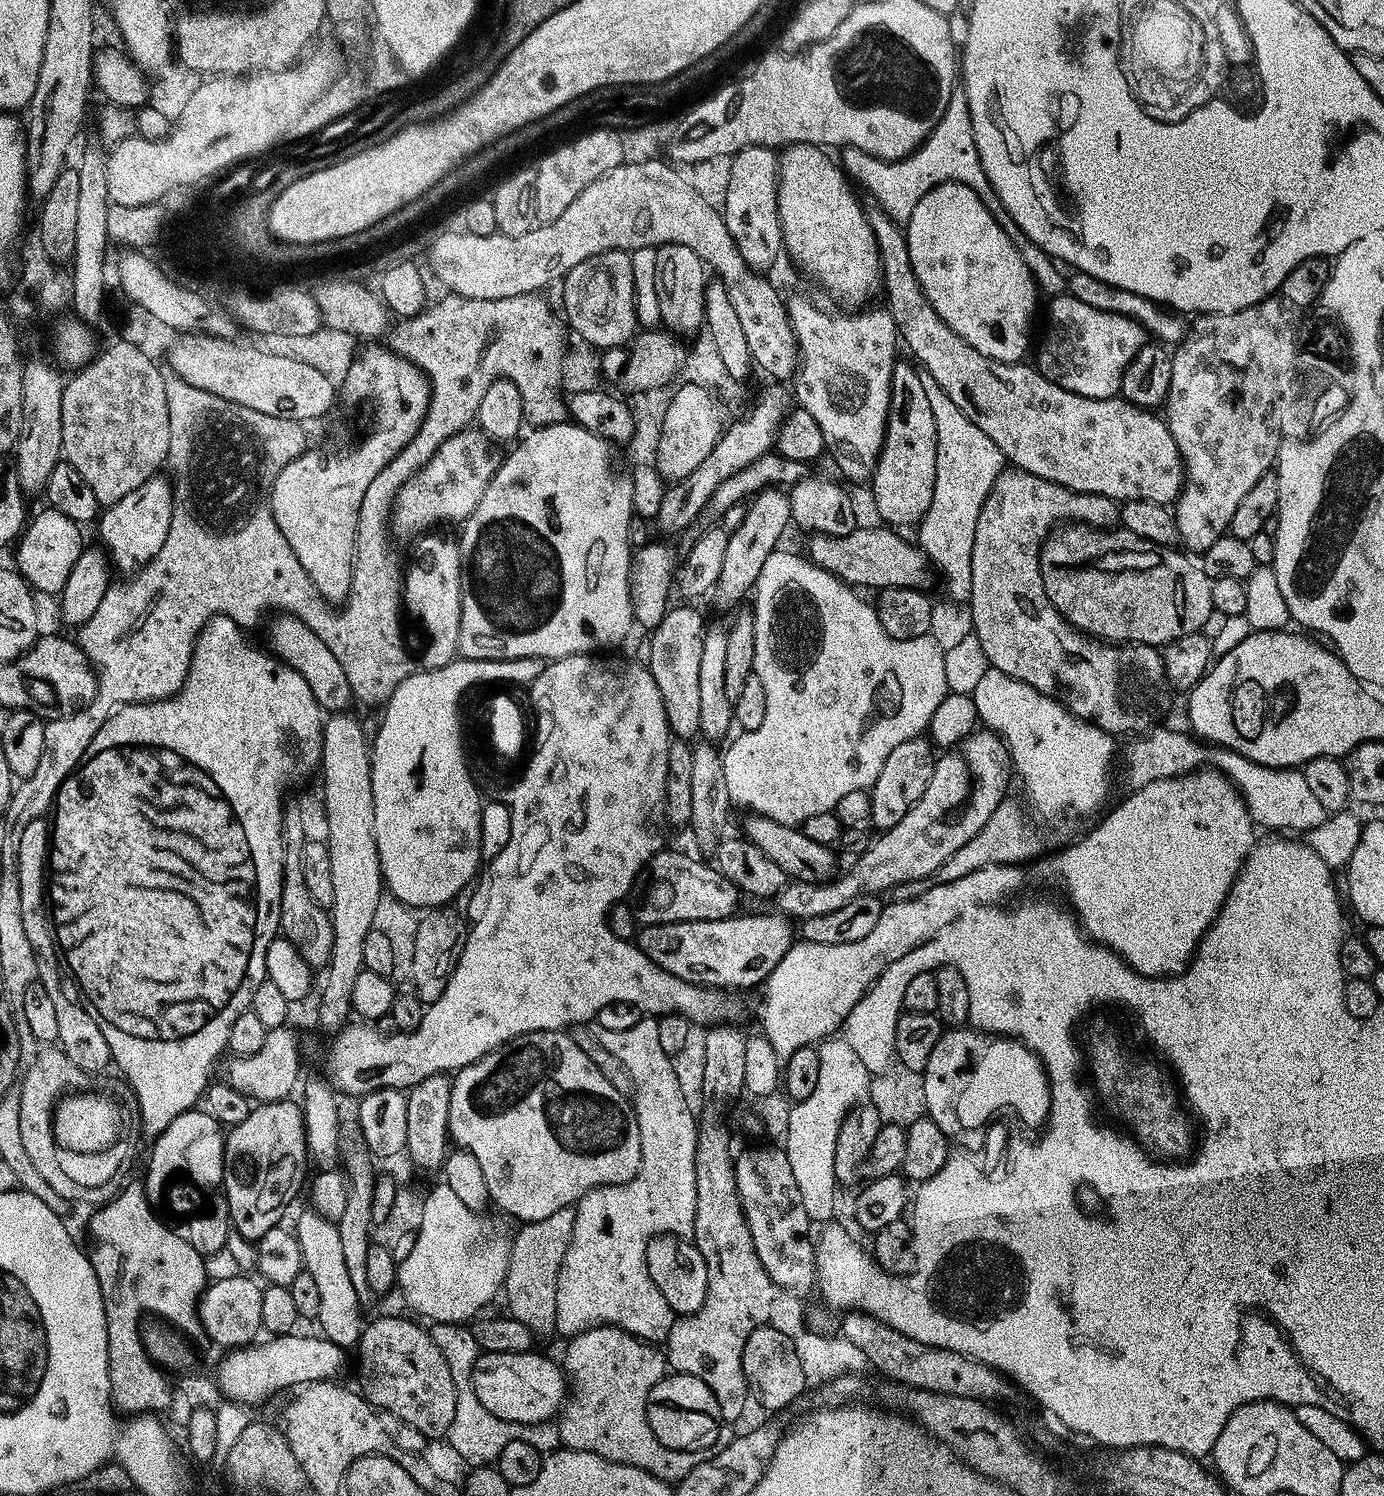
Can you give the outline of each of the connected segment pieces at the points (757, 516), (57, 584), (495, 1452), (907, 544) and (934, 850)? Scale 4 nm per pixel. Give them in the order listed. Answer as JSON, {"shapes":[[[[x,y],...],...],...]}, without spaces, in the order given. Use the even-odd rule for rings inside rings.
{"shapes":[[[[765,487],[751,497],[747,505],[748,513],[742,520],[742,524],[728,533],[726,542],[726,555],[722,562],[722,574],[718,574],[715,595],[720,595],[726,603],[732,604],[740,600],[744,595],[751,593],[756,587],[758,574],[762,574],[762,566],[766,558],[777,551],[780,535],[792,524],[792,511],[788,501],[788,492],[783,487]]],[[[47,506],[41,508],[41,512],[33,520],[31,517],[27,521],[15,545],[17,548],[14,564],[20,575],[37,593],[45,592],[46,595],[55,597],[63,592],[66,578],[70,578],[70,570],[74,570],[74,562],[78,562],[78,558],[84,552],[86,541],[80,533],[83,532],[81,525],[66,518],[66,514],[58,514],[58,510]]],[[[433,1323],[430,1331],[432,1333],[434,1346],[438,1346],[438,1350],[442,1350],[442,1358],[446,1358],[446,1366],[450,1366],[450,1374],[454,1378],[454,1390],[456,1391],[454,1422],[450,1426],[446,1440],[447,1443],[452,1443],[453,1450],[468,1463],[468,1466],[491,1465],[498,1460],[506,1444],[508,1442],[514,1442],[515,1440],[528,1442],[530,1446],[536,1447],[541,1454],[551,1454],[561,1447],[559,1423],[519,1424],[518,1422],[510,1422],[509,1420],[503,1420],[494,1414],[490,1414],[490,1410],[486,1410],[486,1406],[482,1406],[482,1402],[478,1402],[478,1398],[474,1394],[474,1386],[472,1385],[472,1371],[474,1370],[474,1362],[478,1355],[478,1345],[476,1342],[476,1333],[471,1327],[468,1328],[468,1326],[464,1324]]],[[[858,526],[845,536],[827,536],[821,532],[809,535],[806,555],[832,576],[857,589],[918,588],[923,589],[928,580],[930,561],[912,540],[904,540],[888,526],[864,528]]],[[[975,730],[969,733],[964,740],[958,741],[935,757],[933,773],[922,796],[914,802],[909,812],[896,826],[881,831],[877,835],[877,840],[875,837],[869,843],[868,849],[851,861],[852,869],[849,872],[841,871],[835,878],[829,878],[818,884],[807,884],[801,880],[789,882],[781,892],[776,893],[775,907],[783,915],[802,922],[806,918],[830,914],[830,910],[838,910],[846,906],[846,902],[859,896],[884,894],[895,884],[914,882],[918,878],[934,874],[934,870],[938,870],[938,866],[942,866],[942,862],[946,862],[946,858],[950,858],[954,850],[966,846],[966,842],[970,842],[970,838],[974,838],[974,834],[978,834],[978,830],[982,830],[982,826],[986,826],[986,822],[993,820],[999,813],[996,811],[1004,800],[1004,791],[1008,788],[1008,772],[1010,776],[1011,768],[1012,760],[1008,756],[1008,747],[995,732]]]]}

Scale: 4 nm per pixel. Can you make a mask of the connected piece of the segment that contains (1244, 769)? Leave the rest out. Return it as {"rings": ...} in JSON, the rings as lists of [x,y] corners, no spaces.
{"rings":[[[1156,726],[1147,734],[1137,735],[1133,739],[1136,741],[1125,752],[1123,749],[1124,780],[1129,784],[1127,786],[1129,789],[1135,790],[1159,780],[1171,780],[1174,776],[1184,776],[1187,772],[1194,772],[1207,766],[1222,773],[1240,792],[1253,825],[1262,824],[1274,830],[1307,832],[1322,824],[1327,818],[1328,814],[1319,805],[1318,798],[1311,793],[1303,771],[1262,766],[1229,748],[1209,746],[1187,731],[1171,732],[1164,727]]]}

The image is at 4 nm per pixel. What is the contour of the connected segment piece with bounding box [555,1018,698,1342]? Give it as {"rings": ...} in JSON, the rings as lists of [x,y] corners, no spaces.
{"rings":[[[640,1018],[637,1024],[624,1028],[621,1032],[599,1033],[599,1042],[626,1066],[632,1079],[630,1103],[636,1113],[642,1158],[638,1174],[625,1184],[608,1184],[587,1192],[575,1205],[576,1218],[562,1266],[558,1274],[556,1291],[556,1326],[564,1338],[577,1336],[590,1328],[611,1326],[621,1328],[649,1342],[664,1342],[668,1339],[670,1311],[667,1302],[652,1284],[645,1268],[647,1244],[655,1236],[675,1236],[686,1238],[694,1230],[694,1210],[696,1209],[696,1134],[697,1117],[692,1117],[684,1088],[676,1077],[673,1057],[662,1050],[658,1042],[658,1019]]]}

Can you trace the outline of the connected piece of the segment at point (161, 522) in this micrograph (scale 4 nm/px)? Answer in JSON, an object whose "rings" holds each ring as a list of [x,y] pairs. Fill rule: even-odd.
{"rings":[[[160,474],[151,476],[146,482],[142,482],[142,486],[138,486],[138,490],[126,494],[126,498],[107,505],[98,517],[101,540],[99,543],[110,557],[111,563],[128,572],[124,574],[135,573],[145,564],[149,564],[154,554],[162,550],[166,542],[166,534],[170,534],[172,485],[162,477],[163,475]]]}

